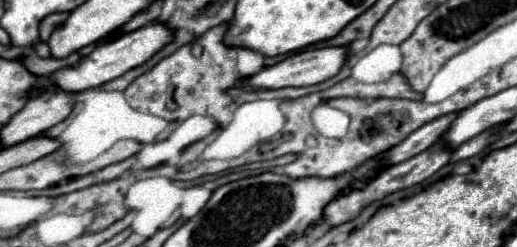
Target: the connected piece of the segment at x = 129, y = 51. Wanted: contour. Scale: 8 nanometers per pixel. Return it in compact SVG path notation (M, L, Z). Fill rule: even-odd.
M153 21L149 25L139 27L137 31L131 33L123 33L119 37L115 37L109 43L99 43L93 53L85 55L81 59L81 63L77 65L77 69L61 69L57 73L53 73L51 77L47 77L47 81L53 81L55 85L59 85L63 91L85 91L91 87L99 87L107 81L113 81L115 77L121 77L123 73L143 65L143 61L149 61L159 49L163 49L163 45L167 45L167 41L171 41L171 33L167 33L167 29L163 29L163 25L159 25L159 21Z

